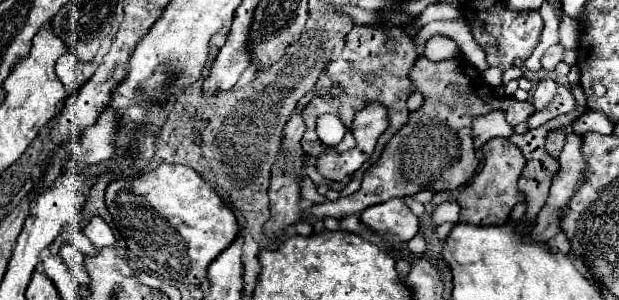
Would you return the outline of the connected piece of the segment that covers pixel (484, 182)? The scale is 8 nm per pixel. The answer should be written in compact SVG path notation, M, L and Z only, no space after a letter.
M507 138L489 140L483 146L483 154L485 154L483 172L479 172L457 198L457 202L461 206L461 222L483 224L483 226L485 224L503 224L509 218L513 206L517 202L525 200L525 196L517 188L517 178L525 166L525 158L523 158L521 150L517 146L513 146Z

